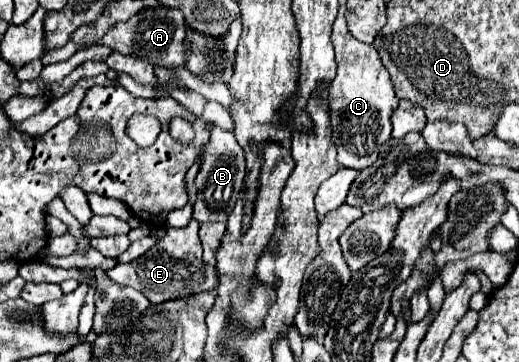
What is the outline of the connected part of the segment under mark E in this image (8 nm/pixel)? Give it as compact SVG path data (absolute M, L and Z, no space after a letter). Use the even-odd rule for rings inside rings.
M191 220L185 228L167 226L165 236L157 240L157 244L149 252L145 252L143 256L139 256L129 264L117 264L115 268L107 270L107 276L121 286L131 286L143 292L143 296L147 296L151 304L161 304L167 300L211 292L217 288L217 270L215 266L207 266L203 262L201 258L203 250L197 232L199 232L199 224L195 220Z

